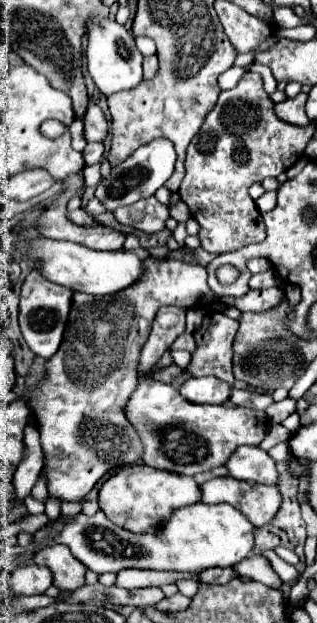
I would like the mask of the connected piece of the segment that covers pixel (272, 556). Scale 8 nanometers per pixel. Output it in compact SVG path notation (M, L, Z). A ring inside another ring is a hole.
M263 552L263 556L271 562L271 566L275 568L275 572L279 574L279 578L283 582L297 582L297 578L299 578L299 570L297 568L289 566L287 562L283 562L275 552Z

